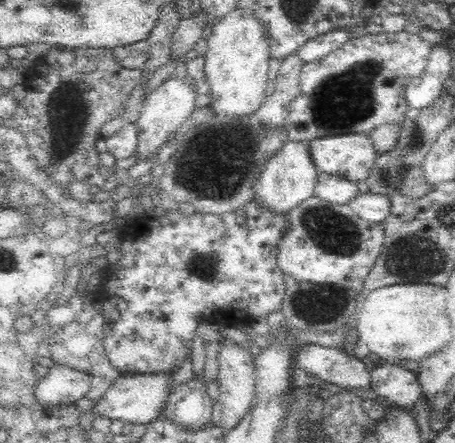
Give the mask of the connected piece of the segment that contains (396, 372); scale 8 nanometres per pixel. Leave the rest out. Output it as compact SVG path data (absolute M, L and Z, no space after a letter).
M374 359L370 364L370 370L372 376L371 395L381 399L387 406L404 407L410 410L411 406L416 404L421 397L421 385L413 366L403 362Z

